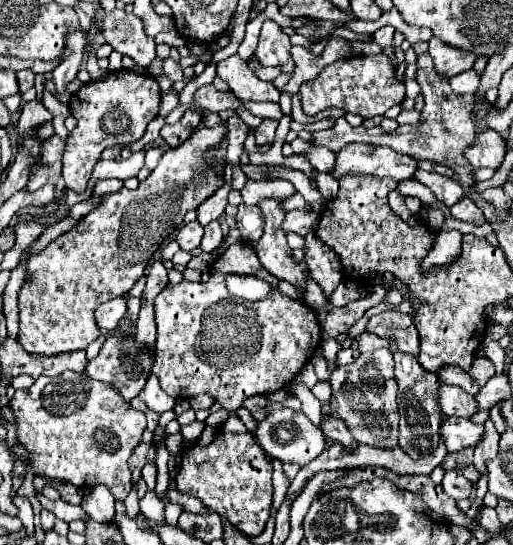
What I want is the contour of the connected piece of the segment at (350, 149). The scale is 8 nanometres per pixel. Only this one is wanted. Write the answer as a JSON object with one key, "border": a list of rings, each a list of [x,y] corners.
{"border":[[[349,144],[345,150],[337,152],[337,164],[333,178],[345,174],[373,174],[379,178],[393,178],[397,182],[409,180],[415,176],[417,160],[405,154],[399,154],[387,146],[367,146],[367,144]]]}

